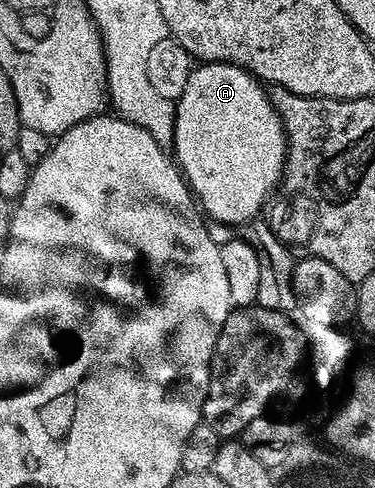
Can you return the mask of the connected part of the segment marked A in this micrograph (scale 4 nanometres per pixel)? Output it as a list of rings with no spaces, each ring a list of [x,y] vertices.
[[[205,62],[196,65],[191,71],[185,88],[180,92],[175,102],[175,127],[173,128],[173,140],[170,145],[173,147],[173,158],[177,163],[179,171],[187,181],[187,187],[195,196],[195,201],[202,213],[212,222],[224,222],[234,228],[239,228],[242,222],[255,218],[268,205],[269,199],[278,191],[283,180],[283,165],[287,163],[287,134],[283,130],[283,122],[275,105],[271,102],[270,93],[265,89],[264,83],[260,82],[254,74],[245,68],[234,66],[231,62]]]

